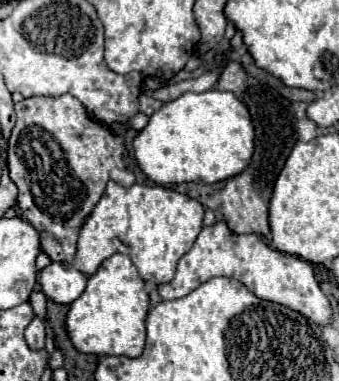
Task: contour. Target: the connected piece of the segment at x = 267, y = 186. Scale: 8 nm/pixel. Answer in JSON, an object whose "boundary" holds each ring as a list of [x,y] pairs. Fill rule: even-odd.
{"boundary":[[[229,61],[219,77],[217,89],[235,93],[235,97],[239,97],[239,101],[243,101],[247,105],[253,125],[255,125],[253,161],[241,175],[237,175],[229,181],[221,181],[221,183],[213,183],[213,185],[183,183],[183,185],[177,185],[175,191],[195,197],[203,207],[207,207],[215,213],[223,213],[223,219],[233,233],[239,233],[239,235],[255,233],[259,237],[267,237],[269,235],[271,193],[273,193],[275,181],[277,181],[293,145],[297,143],[297,119],[293,115],[291,101],[281,99],[281,95],[277,91],[273,91],[271,87],[267,87],[265,83],[247,83],[247,81],[253,81],[253,79],[247,77],[247,73],[243,71],[243,65],[239,61]]]}

